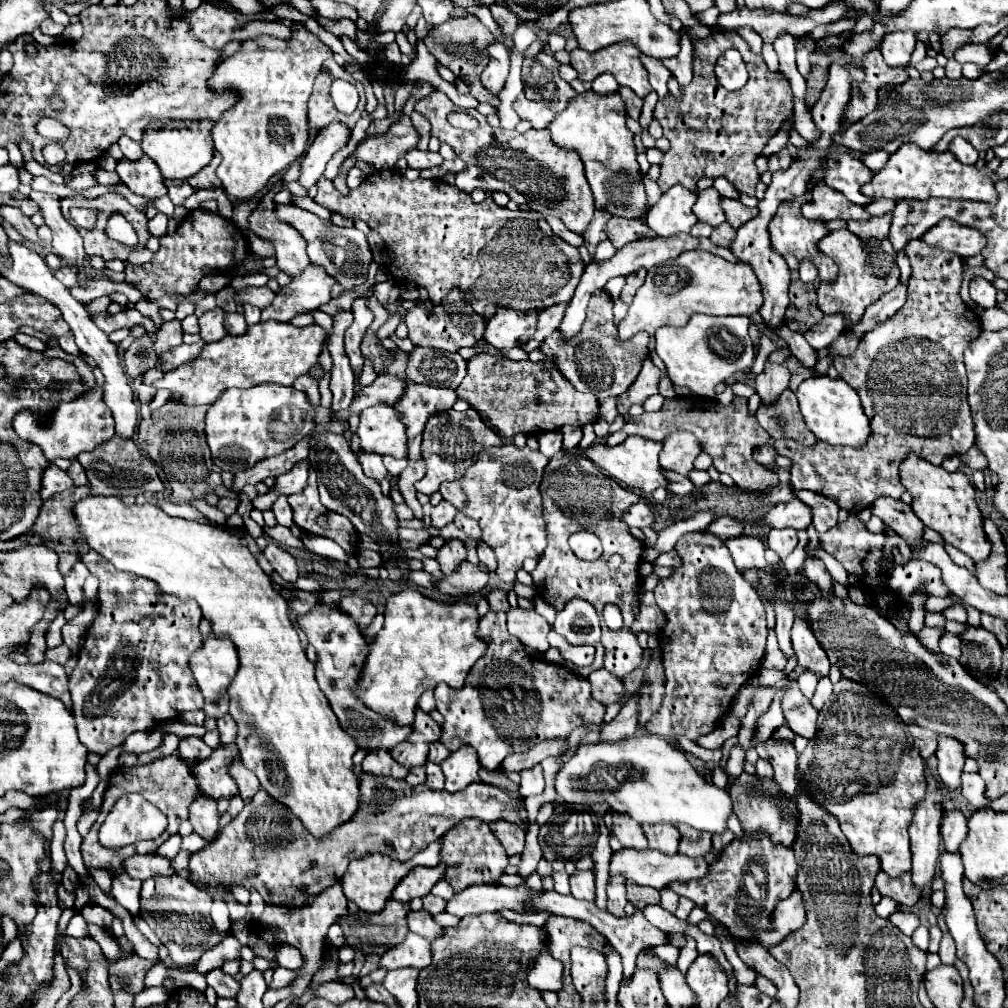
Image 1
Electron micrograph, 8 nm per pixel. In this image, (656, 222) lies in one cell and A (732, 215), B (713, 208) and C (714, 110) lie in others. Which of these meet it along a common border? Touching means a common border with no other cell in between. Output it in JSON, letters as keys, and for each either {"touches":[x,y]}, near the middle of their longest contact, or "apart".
{"A":"apart","B":{"touches":[692,206]},"C":{"touches":[681,186]}}

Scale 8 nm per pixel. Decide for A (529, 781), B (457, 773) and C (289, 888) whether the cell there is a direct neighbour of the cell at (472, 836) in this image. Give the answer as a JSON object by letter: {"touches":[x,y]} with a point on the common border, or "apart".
{"A":"apart","B":"apart","C":{"touches":[463,819]}}

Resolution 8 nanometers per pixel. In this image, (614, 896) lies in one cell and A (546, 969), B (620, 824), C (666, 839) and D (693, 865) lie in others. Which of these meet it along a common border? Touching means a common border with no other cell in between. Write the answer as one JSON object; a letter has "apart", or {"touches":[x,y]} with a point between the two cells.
{"A":"apart","B":"apart","C":"apart","D":{"touches":[619,877]}}

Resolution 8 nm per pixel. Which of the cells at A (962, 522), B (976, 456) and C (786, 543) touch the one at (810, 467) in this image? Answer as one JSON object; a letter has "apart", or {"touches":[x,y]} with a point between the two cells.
{"A":{"touches":[921,458]},"B":{"touches":[967,451]},"C":"apart"}

